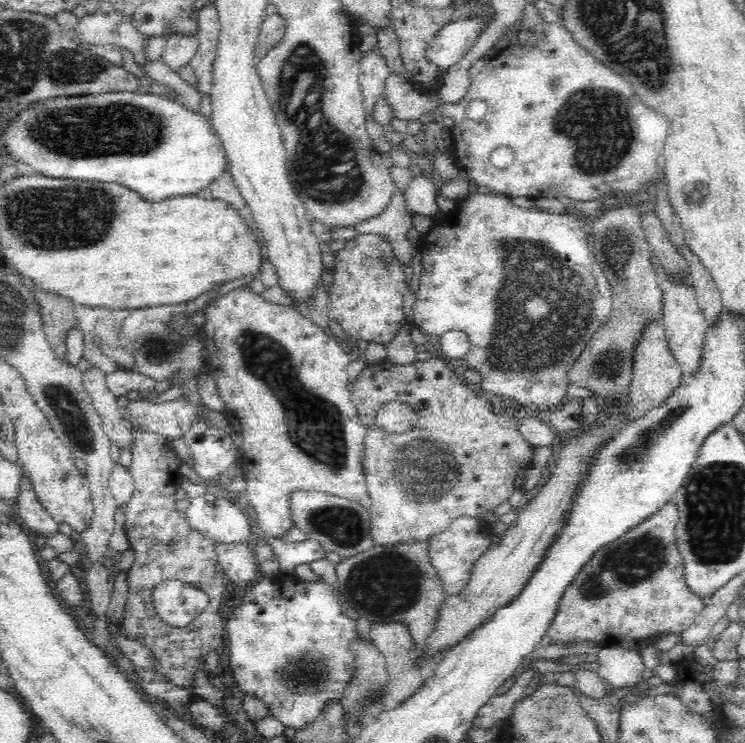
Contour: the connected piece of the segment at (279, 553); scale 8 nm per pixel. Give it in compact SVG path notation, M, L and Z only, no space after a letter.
M270 536L267 542L279 562L280 576L293 577L294 581L296 566L324 558L326 550L317 540L310 538L300 542L288 542L277 536Z

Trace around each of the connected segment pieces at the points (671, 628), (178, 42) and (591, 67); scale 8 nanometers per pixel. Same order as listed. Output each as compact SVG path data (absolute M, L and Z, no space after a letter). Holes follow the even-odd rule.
M674 495L654 514L632 524L612 542L594 550L562 590L546 634L553 642L592 640L602 649L638 651L663 633L684 632L700 616L705 601L687 583L683 558L675 544L679 510Z
M174 35L164 43L163 50L159 53L160 63L170 68L172 72L178 73L182 66L189 64L191 58L197 53L199 46L198 38Z
M527 4L524 10L520 12L520 16L508 24L500 36L494 40L494 44L479 56L470 66L470 88L468 94L458 104L448 104L440 102L436 106L436 120L443 122L444 124L450 120L449 126L453 137L454 151L453 157L456 168L459 174L466 180L472 181L474 184L487 191L489 194L500 195L505 197L526 196L526 198L557 198L563 199L565 197L572 198L574 204L587 204L590 200L603 200L605 199L606 192L610 190L620 189L626 192L637 193L643 189L650 182L654 182L660 175L660 169L656 160L663 151L668 132L667 118L655 110L647 107L637 96L634 91L628 85L628 82L614 74L608 67L602 65L600 61L590 56L590 53L586 49L574 42L572 35L566 31L562 26L562 23L556 21L548 23L544 21L544 18L540 16L540 12L536 9L534 4ZM473 100L482 100L486 102L488 108L484 117L481 120L473 121L466 116L466 107ZM500 147L506 147L514 153L514 158L510 166L506 168L496 168L490 160L490 155L494 150Z

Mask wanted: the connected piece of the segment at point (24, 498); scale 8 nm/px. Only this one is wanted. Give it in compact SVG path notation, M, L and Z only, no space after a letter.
M21 479L21 493L19 496L19 508L17 510L22 524L29 528L30 534L36 534L42 538L54 538L59 532L59 524L44 512L40 503L36 501L34 493L28 489L28 483Z

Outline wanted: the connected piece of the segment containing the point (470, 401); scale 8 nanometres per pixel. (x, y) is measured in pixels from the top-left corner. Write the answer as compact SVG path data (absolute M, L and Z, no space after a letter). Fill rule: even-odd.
M430 359L406 367L387 361L367 365L350 389L358 421L364 426L360 442L361 472L371 498L369 513L375 544L429 540L461 516L476 518L482 512L496 508L526 480L527 471L532 467L533 448L519 432L521 419L496 414L490 397L470 389L461 373L452 370L446 362ZM390 400L410 403L419 412L420 422L413 431L388 434L372 424L374 410Z

